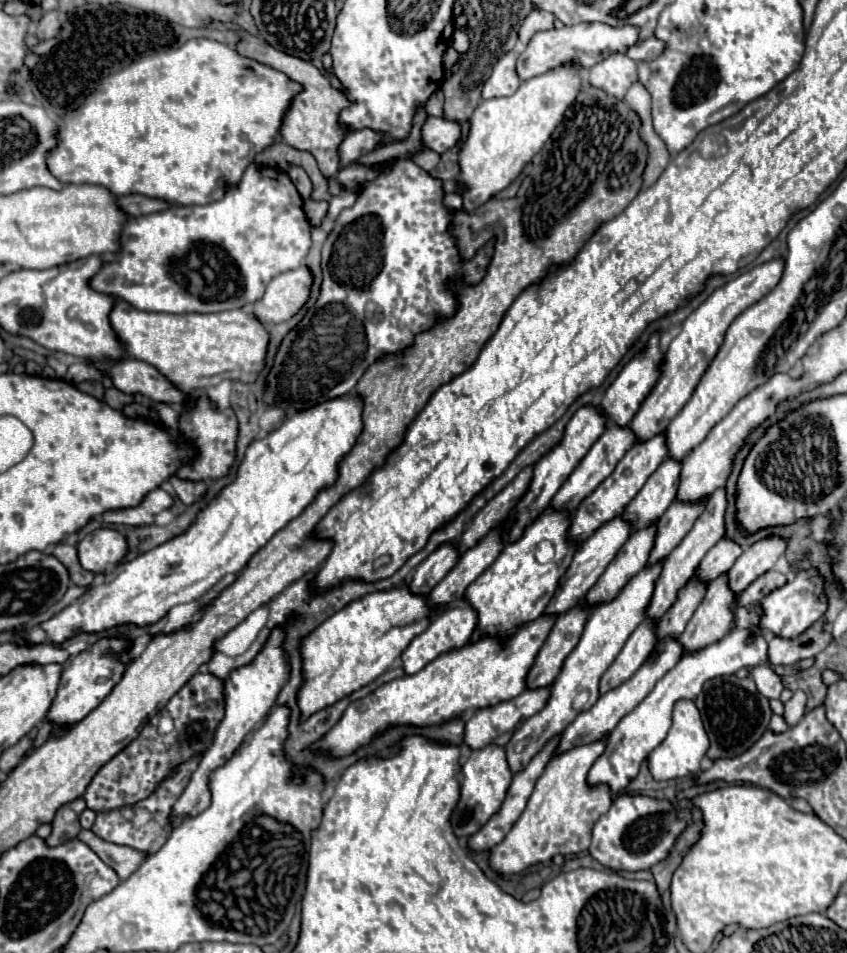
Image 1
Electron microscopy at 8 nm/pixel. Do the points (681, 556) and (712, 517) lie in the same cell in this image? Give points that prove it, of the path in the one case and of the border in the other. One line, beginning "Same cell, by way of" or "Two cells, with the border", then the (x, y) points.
Same cell, by way of (693, 536)

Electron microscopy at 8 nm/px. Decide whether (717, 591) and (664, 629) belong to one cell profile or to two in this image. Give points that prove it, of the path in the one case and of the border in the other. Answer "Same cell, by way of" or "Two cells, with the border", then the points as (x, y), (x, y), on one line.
Two cells, with the border (679, 636), (684, 632), (688, 621), (694, 615), (694, 611), (704, 600), (708, 584)

